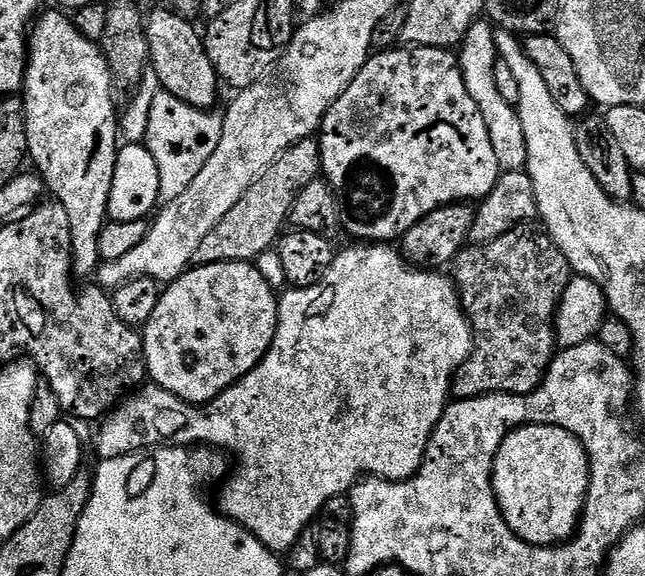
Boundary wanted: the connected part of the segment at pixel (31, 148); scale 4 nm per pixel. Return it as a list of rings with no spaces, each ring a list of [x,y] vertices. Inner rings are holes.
[[[63,11],[46,12],[44,18],[35,21],[28,38],[28,65],[22,89],[24,133],[31,163],[33,160],[47,191],[52,192],[51,197],[63,207],[70,221],[73,277],[89,279],[101,263],[98,238],[108,220],[110,183],[120,144],[118,110],[114,108],[114,89],[103,49],[81,35]]]

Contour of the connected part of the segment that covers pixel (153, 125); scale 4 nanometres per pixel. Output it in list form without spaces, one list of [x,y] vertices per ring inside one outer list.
[[[157,91],[157,96],[151,97],[149,106],[149,124],[146,130],[143,145],[154,158],[158,166],[158,182],[160,183],[160,200],[167,202],[178,198],[202,171],[202,166],[209,161],[222,137],[223,115],[216,110],[192,108],[183,104],[178,98],[174,98],[168,92]]]

